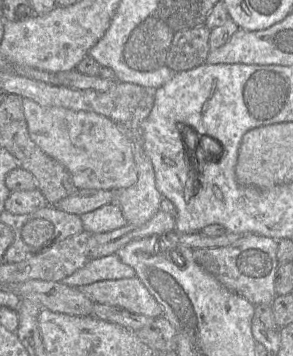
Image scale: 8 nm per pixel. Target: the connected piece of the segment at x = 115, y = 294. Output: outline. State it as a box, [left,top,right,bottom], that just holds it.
[77,277,163,318]

